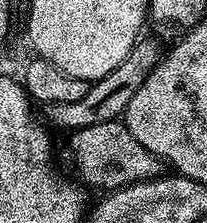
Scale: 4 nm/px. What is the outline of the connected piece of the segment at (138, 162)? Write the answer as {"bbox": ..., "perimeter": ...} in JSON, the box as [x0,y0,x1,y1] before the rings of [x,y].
{"bbox":[66,120,164,191],"perimeter":[[[121,120],[76,129],[69,137],[70,142],[67,143],[66,149],[70,152],[70,165],[75,173],[73,176],[83,186],[91,185],[94,189],[102,189],[101,191],[113,191],[128,187],[132,183],[150,181],[154,177],[163,176],[164,162],[144,147],[140,147],[140,143],[132,139],[132,135]]]}

